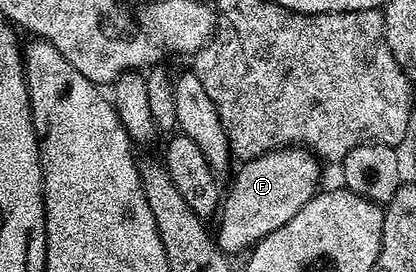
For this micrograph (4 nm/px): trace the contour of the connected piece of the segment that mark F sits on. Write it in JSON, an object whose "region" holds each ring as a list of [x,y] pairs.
{"region":[[[303,147],[275,149],[266,155],[254,158],[252,161],[243,162],[239,167],[241,169],[237,171],[236,178],[232,181],[232,190],[229,193],[227,190],[223,194],[222,204],[218,212],[220,226],[214,229],[216,243],[225,255],[233,255],[232,253],[240,252],[243,254],[245,250],[255,245],[257,241],[261,241],[263,237],[270,235],[270,231],[278,231],[278,227],[290,223],[290,219],[294,219],[294,215],[298,215],[298,211],[302,211],[302,207],[306,207],[308,200],[316,196],[321,188],[321,162],[316,154],[309,153]]]}

